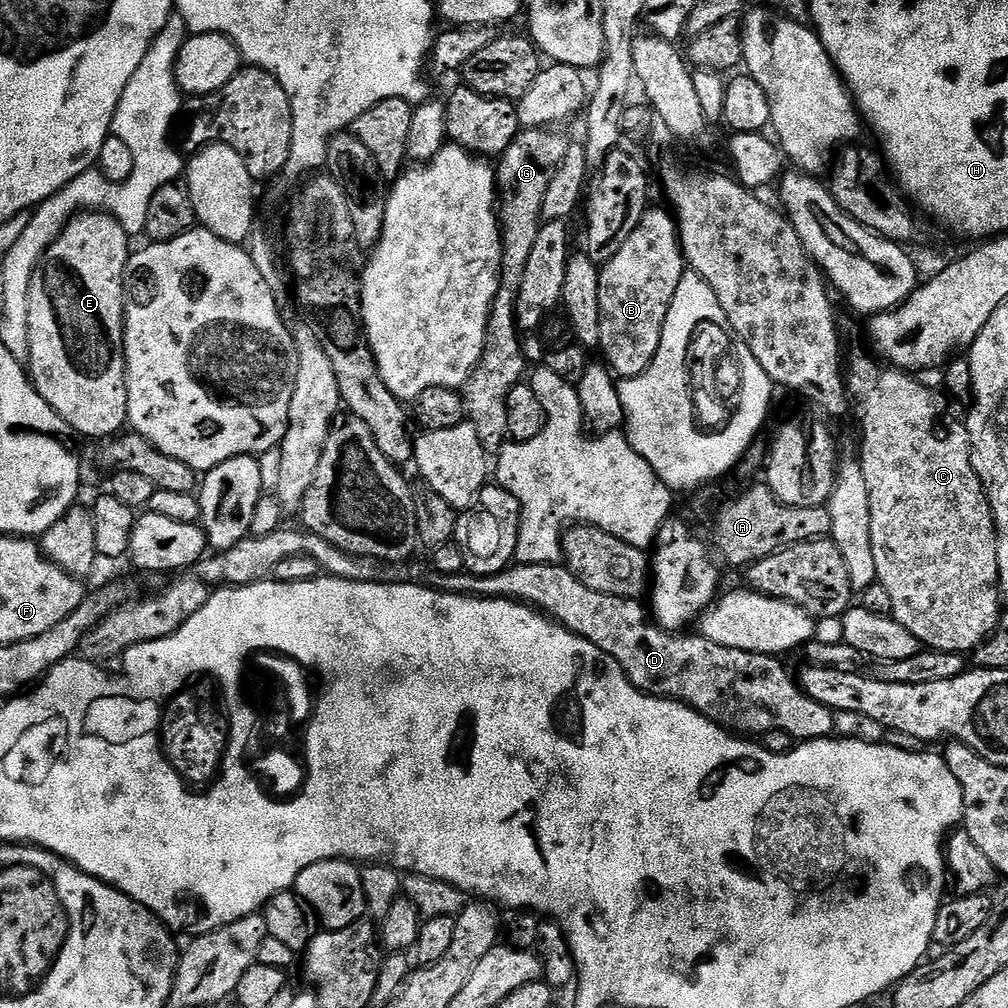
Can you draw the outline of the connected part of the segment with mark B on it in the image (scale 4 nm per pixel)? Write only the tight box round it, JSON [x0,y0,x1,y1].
[598,206,686,378]

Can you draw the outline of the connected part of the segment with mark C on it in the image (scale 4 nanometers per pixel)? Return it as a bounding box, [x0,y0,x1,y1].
[846,356,1002,654]

